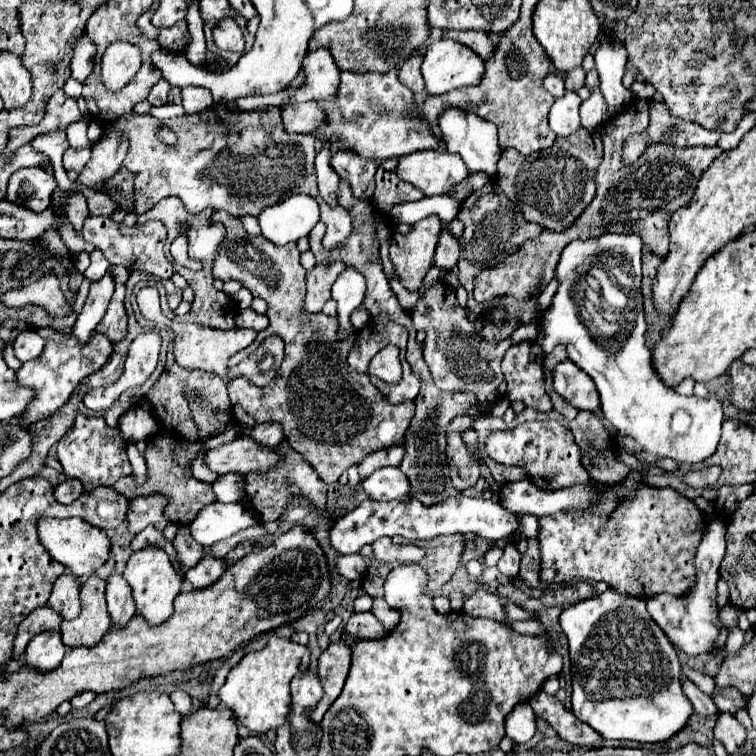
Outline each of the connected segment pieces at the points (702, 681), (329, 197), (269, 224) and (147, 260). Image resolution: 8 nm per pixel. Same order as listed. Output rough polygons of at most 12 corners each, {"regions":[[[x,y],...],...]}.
{"regions":[[[683,667],[683,675],[707,695],[715,689],[713,677]],[[321,145],[315,157],[319,195],[337,205],[339,177],[329,165],[331,145]],[[293,195],[257,217],[275,245],[307,237],[319,221],[309,195]],[[89,215],[81,237],[111,265],[163,279],[173,265],[163,253],[161,221],[127,227]]]}

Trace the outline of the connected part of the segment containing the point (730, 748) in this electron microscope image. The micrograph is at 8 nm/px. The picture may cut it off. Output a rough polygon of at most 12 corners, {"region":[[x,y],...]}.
{"region":[[729,713],[715,725],[715,741],[727,753],[745,743],[745,727]]}

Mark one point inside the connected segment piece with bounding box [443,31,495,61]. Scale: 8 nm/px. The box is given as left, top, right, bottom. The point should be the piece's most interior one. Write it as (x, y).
(481, 43)

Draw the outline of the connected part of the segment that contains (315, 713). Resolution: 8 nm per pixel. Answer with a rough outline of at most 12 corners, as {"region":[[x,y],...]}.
{"region":[[333,641],[319,657],[323,699],[309,711],[323,719],[349,673],[349,647]]}

